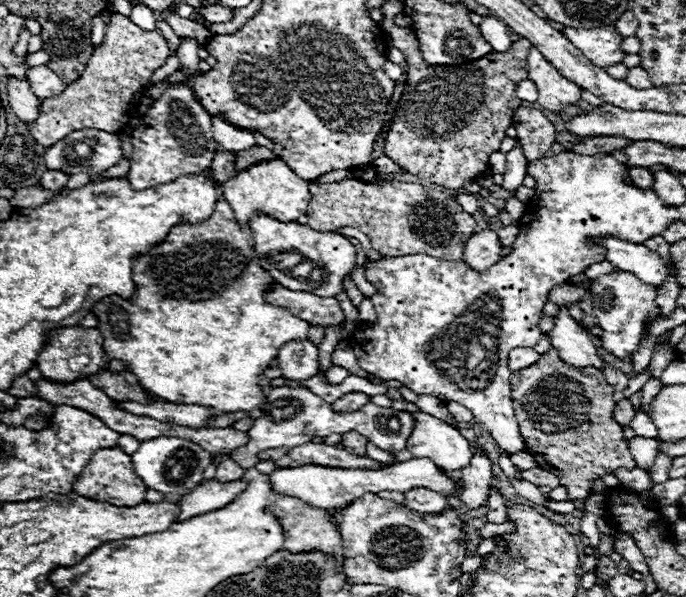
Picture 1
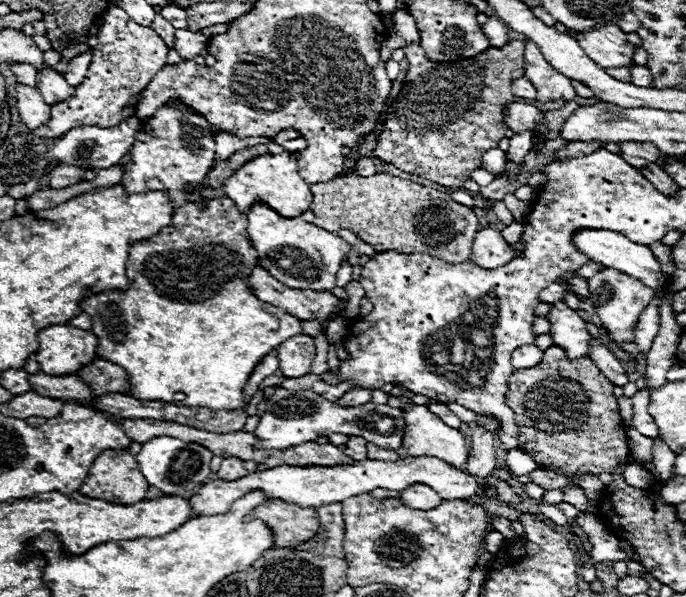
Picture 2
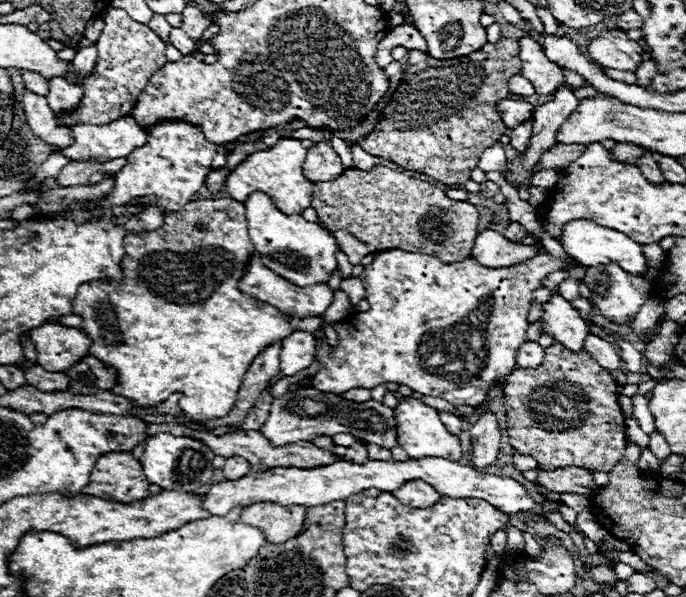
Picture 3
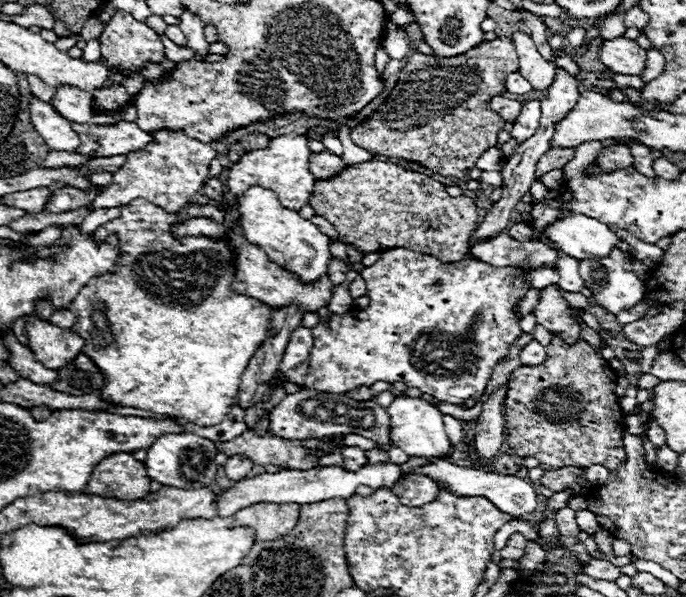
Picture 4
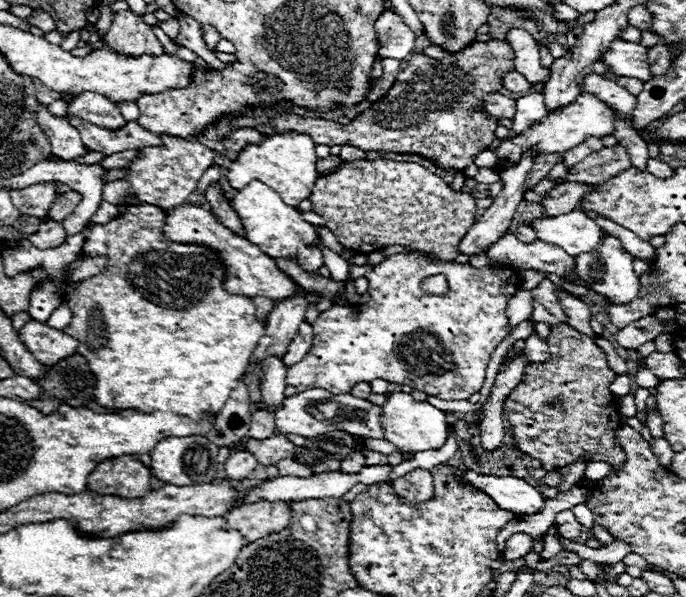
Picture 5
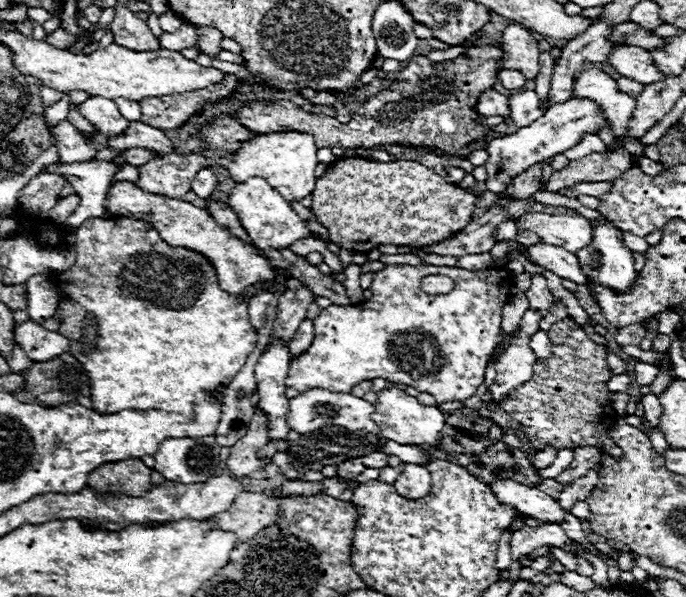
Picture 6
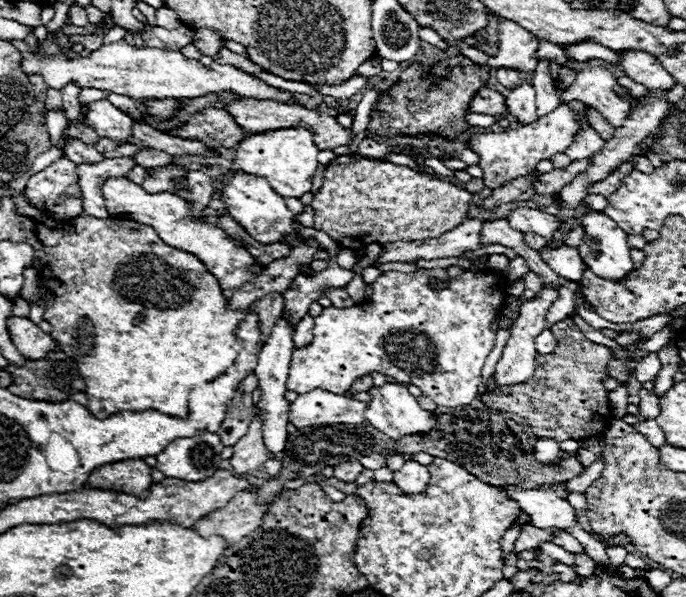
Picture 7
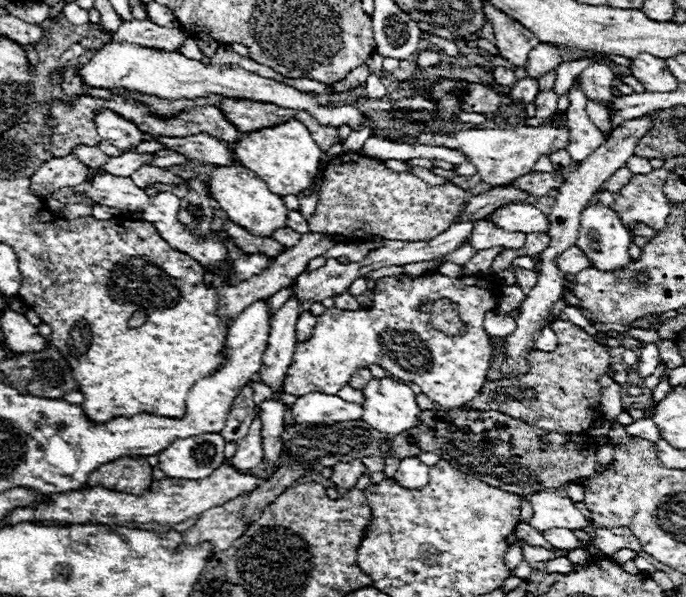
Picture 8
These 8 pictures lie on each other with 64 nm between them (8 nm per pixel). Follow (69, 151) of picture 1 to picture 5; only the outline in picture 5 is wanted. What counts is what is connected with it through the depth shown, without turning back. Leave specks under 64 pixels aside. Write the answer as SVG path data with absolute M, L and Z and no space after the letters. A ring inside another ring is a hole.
M70 118L70 124L82 132L84 148L90 152L102 152L106 156L124 152L124 150L140 150L144 146L160 146L162 140L154 132L146 132L140 124L128 122L118 130L106 130L88 122L80 122L80 118Z

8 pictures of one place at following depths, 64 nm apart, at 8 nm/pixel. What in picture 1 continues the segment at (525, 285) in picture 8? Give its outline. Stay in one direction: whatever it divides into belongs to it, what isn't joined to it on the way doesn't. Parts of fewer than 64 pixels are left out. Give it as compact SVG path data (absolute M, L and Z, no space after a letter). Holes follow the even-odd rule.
M566 306L560 308L560 314L554 318L554 328L548 332L548 336L552 340L552 348L566 364L576 368L592 366L604 370L604 362L596 354L596 346L592 344L588 330L574 322Z

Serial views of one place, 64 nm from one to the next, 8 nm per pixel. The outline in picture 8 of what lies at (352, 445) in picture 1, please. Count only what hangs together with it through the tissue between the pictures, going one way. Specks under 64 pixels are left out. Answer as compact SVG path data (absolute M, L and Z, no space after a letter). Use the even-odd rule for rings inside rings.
M360 460L338 462L336 466L332 466L332 482L342 488L352 488L356 484L358 476L362 476L364 472L366 472L366 468Z

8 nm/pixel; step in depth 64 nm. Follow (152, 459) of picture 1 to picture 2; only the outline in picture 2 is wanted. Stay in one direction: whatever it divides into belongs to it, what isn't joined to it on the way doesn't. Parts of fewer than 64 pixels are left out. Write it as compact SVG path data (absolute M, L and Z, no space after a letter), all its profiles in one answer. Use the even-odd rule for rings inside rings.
M158 436L142 444L142 450L134 456L138 470L146 478L150 486L156 486L164 494L170 496L182 496L188 498L198 486L204 484L204 480L210 476L210 460L212 452L200 444L194 442L184 442L180 438L172 436Z

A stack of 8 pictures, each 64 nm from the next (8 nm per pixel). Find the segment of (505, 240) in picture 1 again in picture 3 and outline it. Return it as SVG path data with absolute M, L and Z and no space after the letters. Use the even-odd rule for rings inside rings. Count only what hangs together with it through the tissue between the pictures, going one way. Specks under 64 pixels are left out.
M512 222L506 230L504 230L504 236L508 238L508 240L514 240L514 242L520 242L522 238L526 238L528 236L528 232L526 232L526 228L522 226L522 224L518 224L518 222Z

